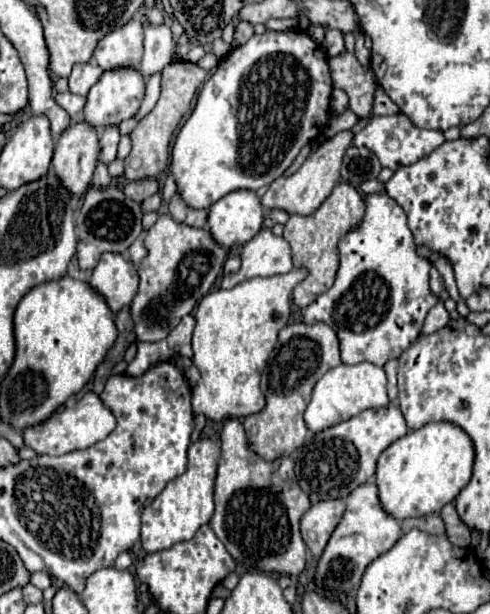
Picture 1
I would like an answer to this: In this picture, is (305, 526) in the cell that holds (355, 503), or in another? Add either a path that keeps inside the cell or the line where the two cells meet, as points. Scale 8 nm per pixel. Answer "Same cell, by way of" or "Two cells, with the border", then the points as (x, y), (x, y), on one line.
Two cells, with the border (319, 558), (322, 556), (332, 533), (336, 530), (338, 523), (340, 523), (344, 516), (346, 510), (345, 500)

